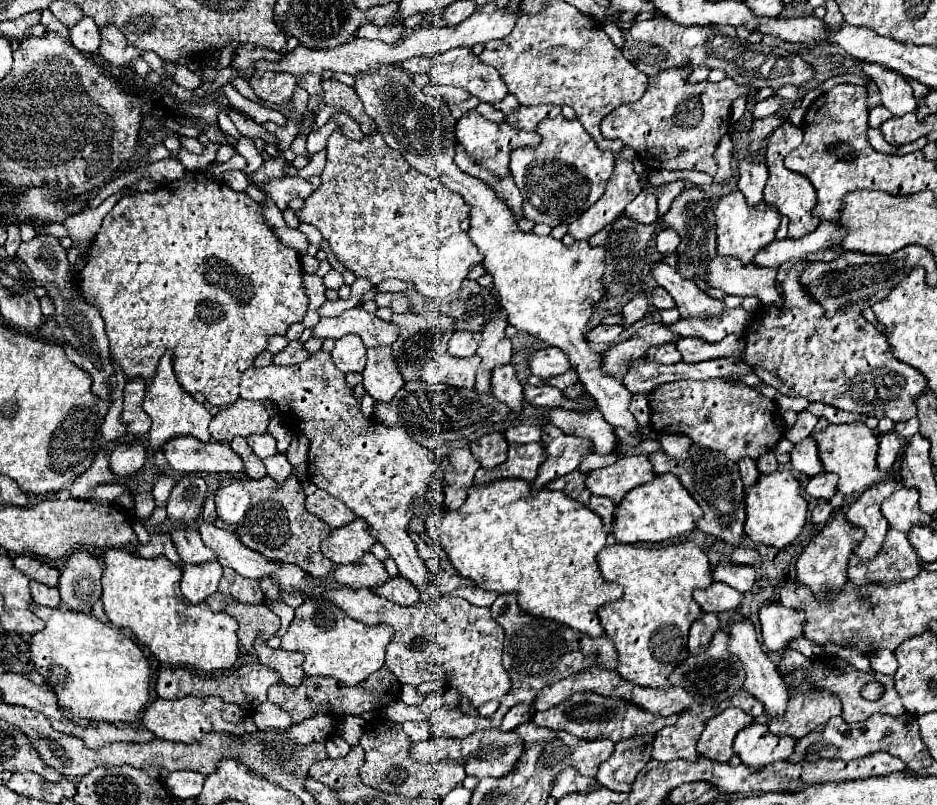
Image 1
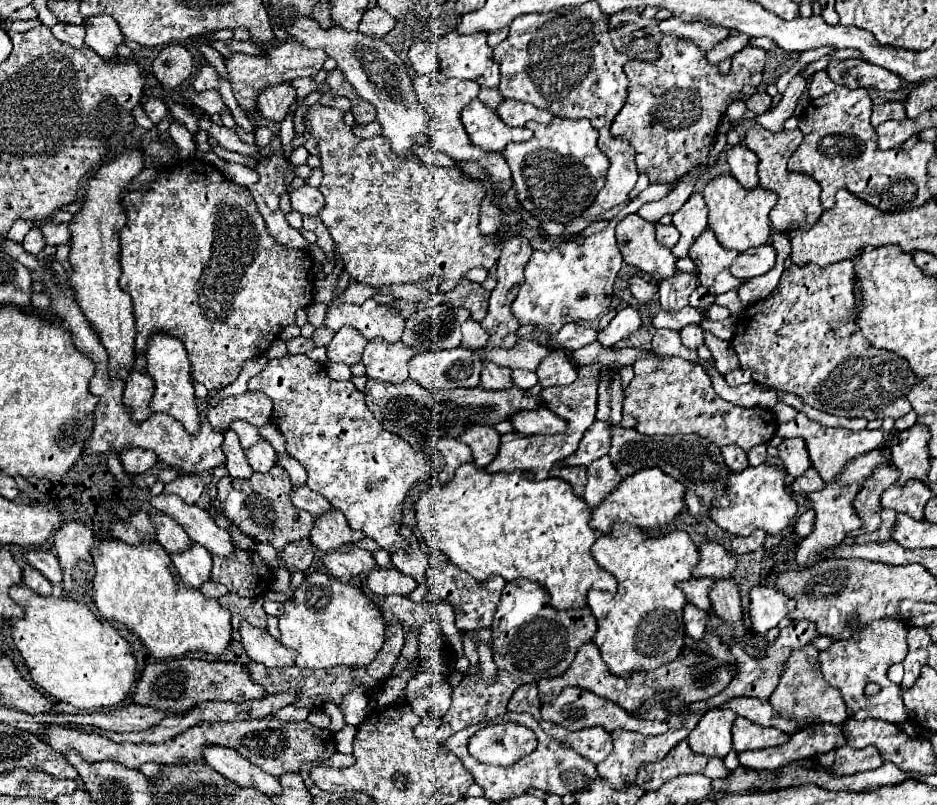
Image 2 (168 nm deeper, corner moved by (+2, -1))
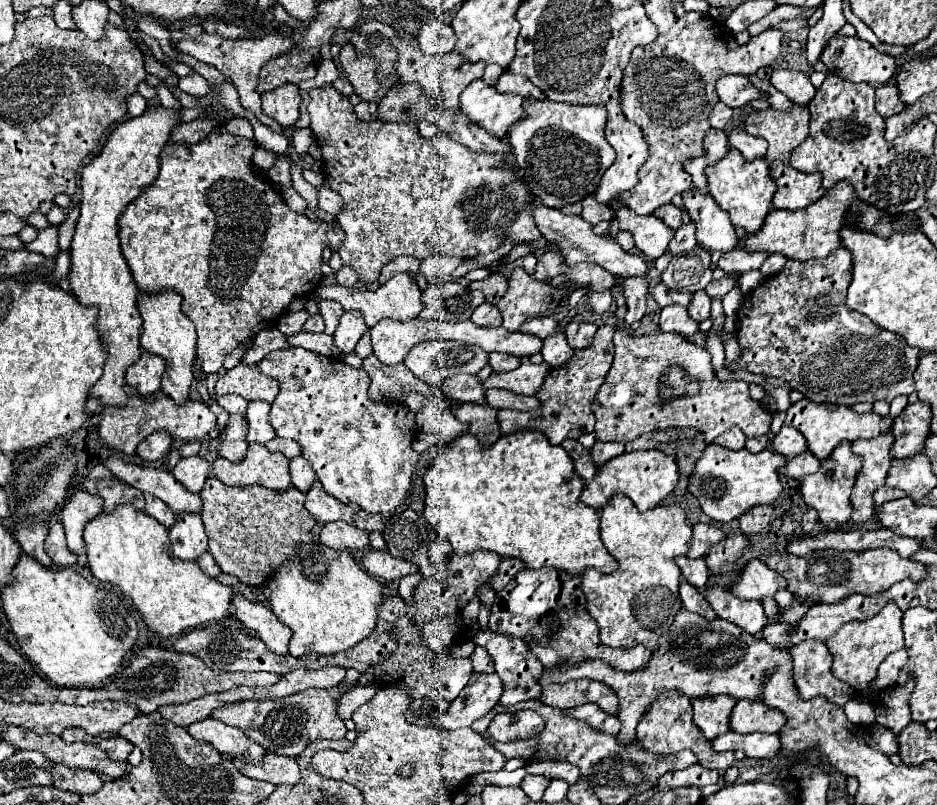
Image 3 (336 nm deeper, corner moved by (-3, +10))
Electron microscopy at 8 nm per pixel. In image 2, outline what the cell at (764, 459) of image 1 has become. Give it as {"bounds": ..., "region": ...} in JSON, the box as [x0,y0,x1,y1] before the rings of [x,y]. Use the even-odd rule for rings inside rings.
{"bounds":[748,445,766,465],"region":[[[756,445],[748,451],[748,459],[750,459],[750,465],[760,465],[760,463],[766,463],[766,445]]]}

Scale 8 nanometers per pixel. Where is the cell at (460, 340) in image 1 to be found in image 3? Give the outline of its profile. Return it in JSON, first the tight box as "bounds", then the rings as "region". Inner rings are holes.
{"bounds":[471,302,503,326],"region":[[[487,302],[475,308],[471,320],[473,320],[475,324],[481,324],[481,326],[501,326],[501,322],[503,322],[497,306],[487,304]]]}

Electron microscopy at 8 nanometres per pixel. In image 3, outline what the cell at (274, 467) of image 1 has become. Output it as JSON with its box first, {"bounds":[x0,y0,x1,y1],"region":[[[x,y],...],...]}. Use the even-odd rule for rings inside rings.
{"bounds":[247,400,277,444],"region":[[[251,400],[247,406],[247,422],[249,422],[249,432],[247,432],[247,442],[259,442],[265,444],[273,440],[277,434],[273,432],[273,426],[269,424],[269,404],[261,400]]]}

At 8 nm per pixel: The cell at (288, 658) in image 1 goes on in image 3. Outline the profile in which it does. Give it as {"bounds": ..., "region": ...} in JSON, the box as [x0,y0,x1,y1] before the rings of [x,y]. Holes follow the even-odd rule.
{"bounds":[231,594,291,654],"region":[[[241,594],[231,598],[231,606],[237,620],[241,620],[257,638],[261,638],[271,652],[287,654],[291,630],[267,606],[251,602]]]}

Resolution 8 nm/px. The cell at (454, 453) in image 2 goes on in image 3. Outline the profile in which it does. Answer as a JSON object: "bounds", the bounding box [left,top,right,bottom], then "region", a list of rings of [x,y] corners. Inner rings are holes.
{"bounds":[415,388,467,440],"region":[[[441,388],[435,390],[433,398],[425,400],[425,406],[415,412],[415,422],[421,432],[433,432],[445,440],[453,440],[467,430],[467,424],[461,424],[451,410],[451,400],[443,394]]]}

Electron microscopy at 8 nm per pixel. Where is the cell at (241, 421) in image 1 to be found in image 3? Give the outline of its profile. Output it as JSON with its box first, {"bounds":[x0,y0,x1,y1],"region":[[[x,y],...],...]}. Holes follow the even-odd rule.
{"bounds":[215,364,279,402],"region":[[[237,364],[219,376],[215,384],[215,394],[241,394],[245,400],[265,400],[273,402],[279,392],[279,382],[275,378],[263,376],[257,364]]]}

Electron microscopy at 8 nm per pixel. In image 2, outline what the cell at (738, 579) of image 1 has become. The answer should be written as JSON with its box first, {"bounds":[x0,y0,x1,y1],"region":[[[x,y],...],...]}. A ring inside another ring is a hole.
{"bounds":[692,543,736,579],"region":[[[704,543],[700,545],[700,563],[694,567],[692,575],[696,579],[700,577],[712,577],[712,579],[730,579],[736,573],[736,557],[732,557],[722,545],[718,543]]]}

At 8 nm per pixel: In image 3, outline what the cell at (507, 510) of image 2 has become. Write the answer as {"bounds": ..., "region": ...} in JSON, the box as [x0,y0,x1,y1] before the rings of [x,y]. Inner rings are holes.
{"bounds":[423,430,617,574],"region":[[[515,430],[515,432],[507,434],[507,436],[501,436],[489,448],[485,448],[477,438],[473,438],[473,434],[463,434],[463,436],[447,442],[447,444],[443,444],[443,452],[429,466],[423,480],[425,480],[425,488],[427,488],[423,516],[425,516],[425,520],[433,527],[438,536],[443,536],[443,538],[451,542],[453,550],[457,554],[461,554],[461,556],[471,554],[475,550],[489,550],[489,552],[495,552],[499,556],[519,558],[519,560],[523,560],[527,564],[527,568],[549,566],[549,568],[557,568],[557,570],[563,570],[563,572],[569,572],[569,574],[581,574],[589,566],[595,566],[599,572],[605,572],[605,574],[611,574],[611,572],[617,570],[617,560],[607,552],[607,548],[603,546],[603,542],[599,538],[599,514],[597,514],[597,510],[579,500],[581,490],[583,490],[583,480],[575,474],[573,460],[569,458],[569,454],[561,446],[549,444],[549,440],[541,432],[533,432],[533,430],[519,430],[517,432]]]}

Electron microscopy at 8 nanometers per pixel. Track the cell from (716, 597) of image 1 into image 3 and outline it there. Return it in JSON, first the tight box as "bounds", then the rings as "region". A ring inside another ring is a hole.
{"bounds":[675,556,709,588],"region":[[[679,556],[675,558],[677,566],[681,568],[681,574],[685,576],[685,580],[689,584],[693,584],[695,588],[705,588],[707,586],[707,580],[709,580],[709,570],[707,570],[707,564],[703,558],[687,558],[687,556]]]}

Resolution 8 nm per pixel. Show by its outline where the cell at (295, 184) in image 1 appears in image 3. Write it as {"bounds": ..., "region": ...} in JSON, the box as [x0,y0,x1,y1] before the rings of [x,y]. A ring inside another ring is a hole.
{"bounds":[319,186,343,216],"region":[[[323,186],[323,188],[319,188],[319,208],[325,210],[327,214],[331,214],[331,216],[337,216],[343,208],[343,200],[337,192]]]}

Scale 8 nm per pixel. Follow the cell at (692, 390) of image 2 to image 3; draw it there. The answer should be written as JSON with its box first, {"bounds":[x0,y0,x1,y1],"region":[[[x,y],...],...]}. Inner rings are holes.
{"bounds":[591,328,771,444],"region":[[[617,328],[615,336],[615,360],[603,380],[599,392],[591,400],[591,410],[597,418],[595,436],[597,440],[613,442],[631,442],[641,434],[659,432],[669,428],[695,428],[703,434],[705,444],[711,444],[727,428],[739,426],[747,438],[763,436],[771,426],[771,412],[759,406],[749,396],[749,384],[745,380],[727,380],[721,382],[711,364],[711,354],[707,350],[689,344],[677,332],[669,334],[647,334],[643,338],[633,338],[625,328]],[[669,364],[679,364],[691,372],[693,378],[701,384],[701,394],[695,398],[677,398],[669,404],[657,400],[657,380]]]}

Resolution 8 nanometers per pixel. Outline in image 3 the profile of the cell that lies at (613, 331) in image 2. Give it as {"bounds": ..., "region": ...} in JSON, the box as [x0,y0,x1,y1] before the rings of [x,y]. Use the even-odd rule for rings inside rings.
{"bounds":[499,326,615,444],"region":[[[599,326],[589,348],[575,350],[573,358],[559,368],[551,368],[545,376],[543,386],[537,390],[535,398],[541,402],[537,412],[517,412],[517,410],[499,410],[501,434],[509,434],[515,428],[527,428],[543,432],[551,444],[561,444],[567,438],[579,438],[595,428],[595,416],[591,412],[591,400],[597,394],[597,388],[605,380],[611,362],[613,362],[613,332],[615,326]]]}

